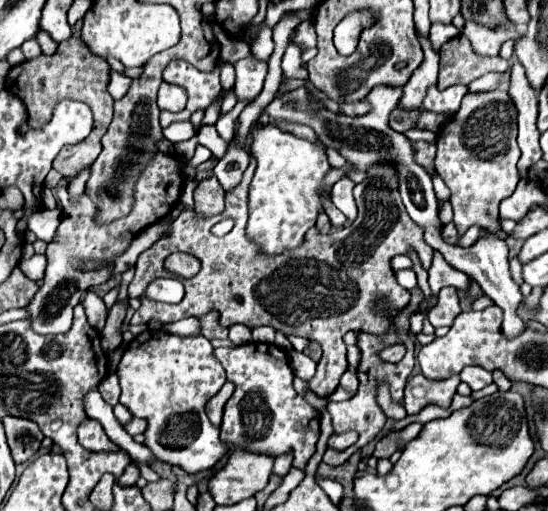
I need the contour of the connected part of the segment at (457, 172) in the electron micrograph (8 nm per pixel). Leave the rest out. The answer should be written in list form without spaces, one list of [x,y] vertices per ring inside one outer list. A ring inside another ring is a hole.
[[[507,91],[467,93],[461,101],[461,109],[441,129],[435,157],[435,169],[451,189],[451,205],[455,211],[453,223],[459,233],[471,225],[479,225],[497,237],[507,237],[507,233],[499,229],[499,203],[515,191],[521,179],[517,161],[517,109]]]

